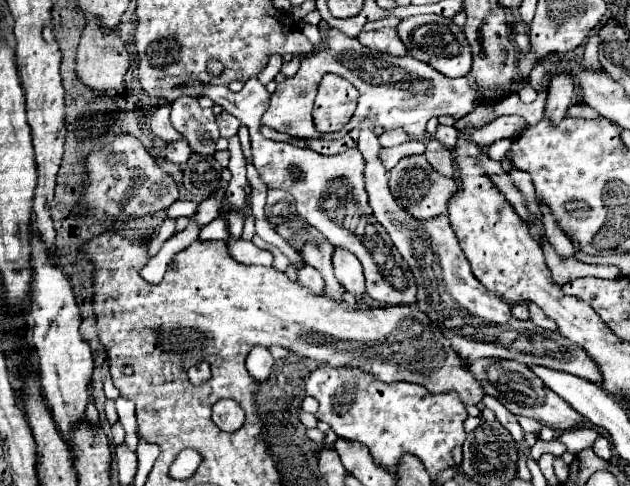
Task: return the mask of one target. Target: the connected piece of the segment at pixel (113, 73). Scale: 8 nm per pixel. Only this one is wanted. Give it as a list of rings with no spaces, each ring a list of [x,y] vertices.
[[[91,19],[87,23],[87,27],[83,29],[81,35],[81,43],[77,47],[77,77],[81,79],[81,83],[93,91],[109,91],[109,89],[119,89],[123,87],[123,77],[127,73],[129,67],[129,53],[123,45],[123,41],[119,39],[117,31],[111,31],[109,35],[103,35],[99,29],[99,23],[95,19]]]

